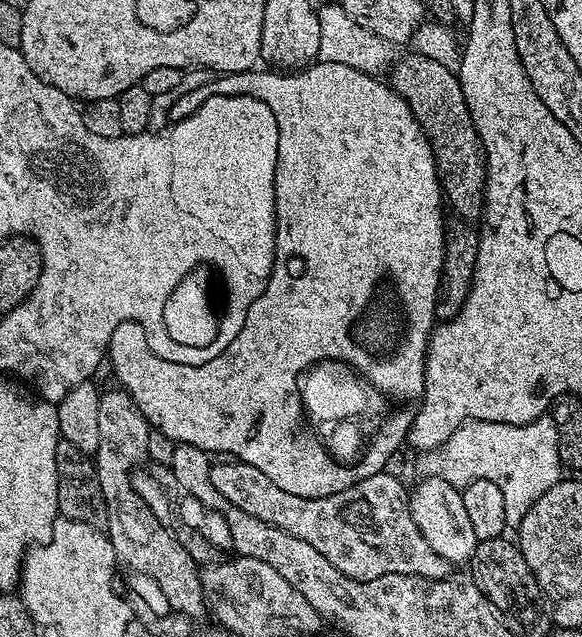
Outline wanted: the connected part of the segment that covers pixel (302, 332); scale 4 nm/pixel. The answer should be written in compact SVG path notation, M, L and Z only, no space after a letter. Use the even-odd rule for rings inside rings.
M321 60L297 71L297 72L271 72L266 68L255 68L253 70L245 70L239 74L224 74L221 76L214 76L209 80L203 81L196 88L192 88L192 92L181 92L175 97L172 108L170 109L170 122L179 122L184 120L188 116L192 116L192 112L196 112L196 108L200 108L200 104L204 104L204 100L212 100L212 96L236 96L237 94L247 94L252 96L256 100L264 100L264 104L268 104L268 108L272 108L272 116L276 116L276 128L278 129L278 151L276 152L276 176L274 177L274 195L276 196L276 248L274 249L274 267L272 271L276 273L276 280L271 281L267 279L266 290L260 297L254 301L252 308L248 308L248 316L244 320L242 325L242 331L236 336L236 340L232 340L232 344L228 348L224 348L224 352L220 352L220 356L210 359L208 363L208 369L206 370L186 370L185 368L178 368L173 370L167 368L166 362L150 362L148 361L148 355L144 352L144 344L142 343L142 330L138 330L140 324L131 328L126 322L121 322L120 325L112 332L112 340L110 341L110 349L108 351L108 366L114 369L114 374L118 377L117 385L123 390L127 390L128 393L133 396L136 408L140 410L142 415L150 423L151 427L155 431L163 434L164 437L168 437L175 444L183 442L184 444L192 444L196 448L207 451L209 453L216 452L232 452L233 455L238 456L240 462L247 462L252 464L252 468L260 468L260 472L264 472L264 476L268 476L268 480L272 480L272 484L276 484L276 488L284 488L284 492L292 492L292 496L300 496L301 498L323 498L324 496L332 496L336 492L344 492L344 488L352 488L352 484L356 484L360 480L368 480L368 476L376 476L383 473L387 469L386 466L390 462L390 457L397 452L401 446L404 446L406 442L406 434L410 431L410 425L414 419L412 413L412 407L415 404L421 403L424 397L424 391L426 388L426 349L428 348L428 340L430 339L430 333L433 332L436 325L436 319L434 313L436 312L436 304L438 303L438 291L442 285L442 265L444 264L444 252L446 251L446 232L448 229L447 223L442 223L442 206L444 210L444 195L442 192L442 186L438 183L438 169L434 163L434 157L432 156L432 148L428 144L428 140L424 136L424 132L420 128L420 124L412 112L408 108L408 104L398 93L392 89L381 77L365 74L364 72L356 72L356 68L348 68L348 64L332 64L331 62L323 62ZM326 361L330 362L351 362L360 373L366 374L366 378L371 382L370 394L376 400L376 410L370 412L366 410L363 412L356 412L356 414L345 414L334 418L320 418L320 416L309 415L308 408L306 406L296 406L302 411L302 422L309 422L309 424L326 424L326 435L328 436L328 452L322 454L322 450L318 450L318 446L314 446L314 442L310 442L310 438L306 438L306 434L302 434L299 430L299 423L296 420L296 416L293 413L292 406L297 405L298 394L302 394L302 388L300 388L300 380L302 380L302 373L305 370L317 367L319 364L326 364Z

